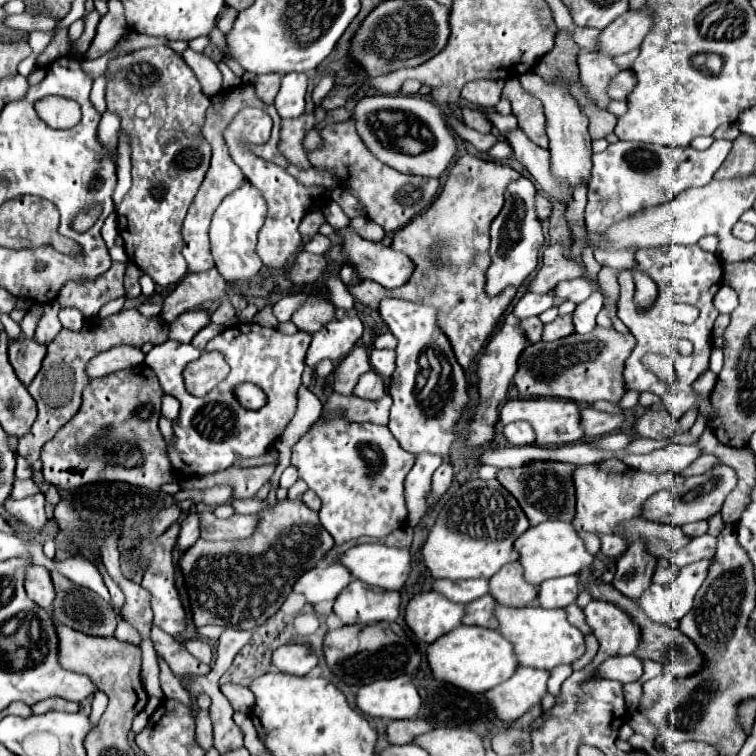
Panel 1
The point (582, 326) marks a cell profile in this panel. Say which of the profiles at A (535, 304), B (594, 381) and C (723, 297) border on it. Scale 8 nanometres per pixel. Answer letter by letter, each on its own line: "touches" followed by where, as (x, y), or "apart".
A: apart
B: touches (587, 332)
C: apart

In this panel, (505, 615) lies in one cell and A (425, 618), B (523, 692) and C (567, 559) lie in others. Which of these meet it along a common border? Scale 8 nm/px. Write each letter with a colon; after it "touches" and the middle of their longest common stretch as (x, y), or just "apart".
A: apart
B: touches (536, 668)
C: apart

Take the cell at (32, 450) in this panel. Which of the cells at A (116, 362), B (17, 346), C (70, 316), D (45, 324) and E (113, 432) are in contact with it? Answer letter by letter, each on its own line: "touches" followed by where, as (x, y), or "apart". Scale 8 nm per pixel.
A: touches (104, 351)
B: touches (40, 367)
C: touches (74, 329)
D: touches (55, 336)
E: touches (68, 421)

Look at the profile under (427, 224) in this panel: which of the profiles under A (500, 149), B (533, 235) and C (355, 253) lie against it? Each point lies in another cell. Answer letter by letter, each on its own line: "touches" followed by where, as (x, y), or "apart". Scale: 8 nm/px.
A: touches (493, 159)
B: touches (489, 246)
C: touches (400, 285)

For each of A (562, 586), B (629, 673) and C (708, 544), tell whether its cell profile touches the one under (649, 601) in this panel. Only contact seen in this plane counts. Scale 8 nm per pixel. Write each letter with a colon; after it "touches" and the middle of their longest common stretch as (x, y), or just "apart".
A: apart
B: apart
C: touches (695, 561)

